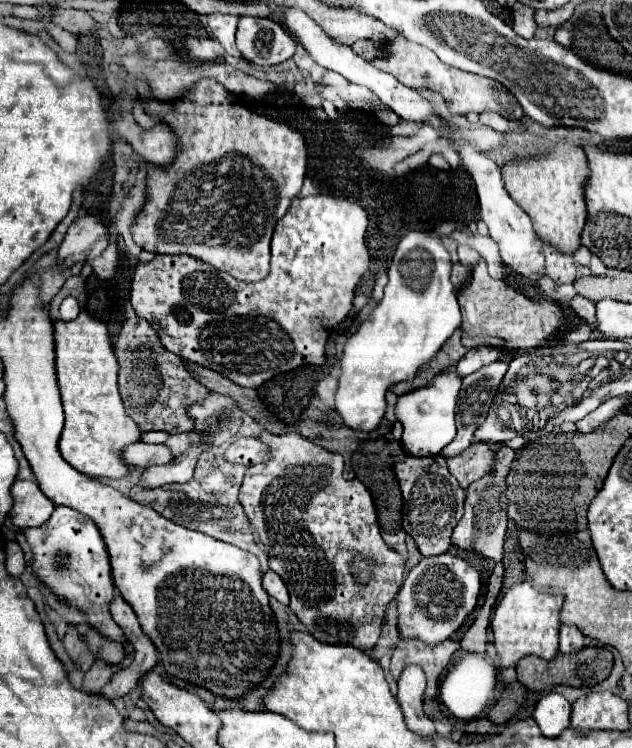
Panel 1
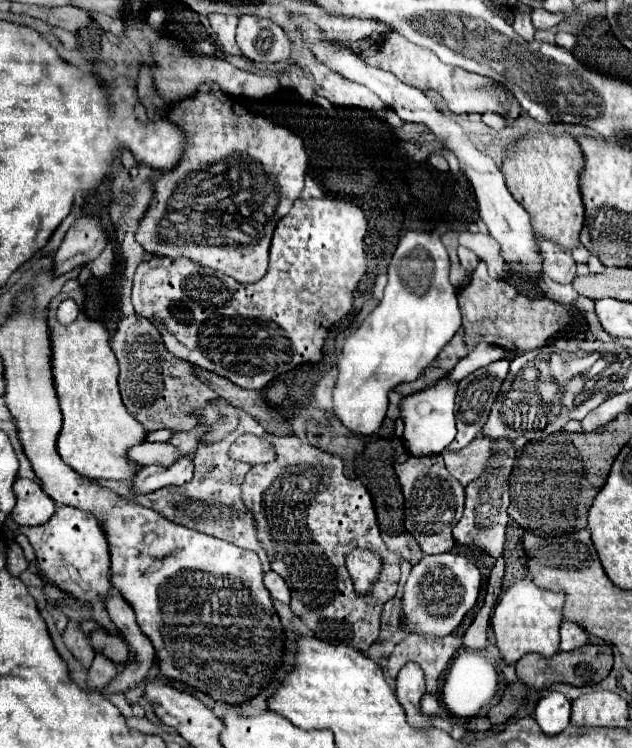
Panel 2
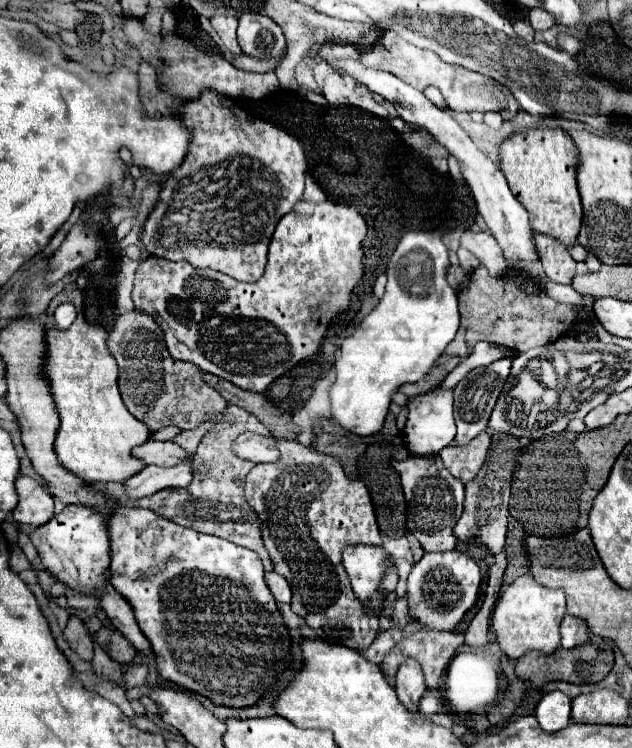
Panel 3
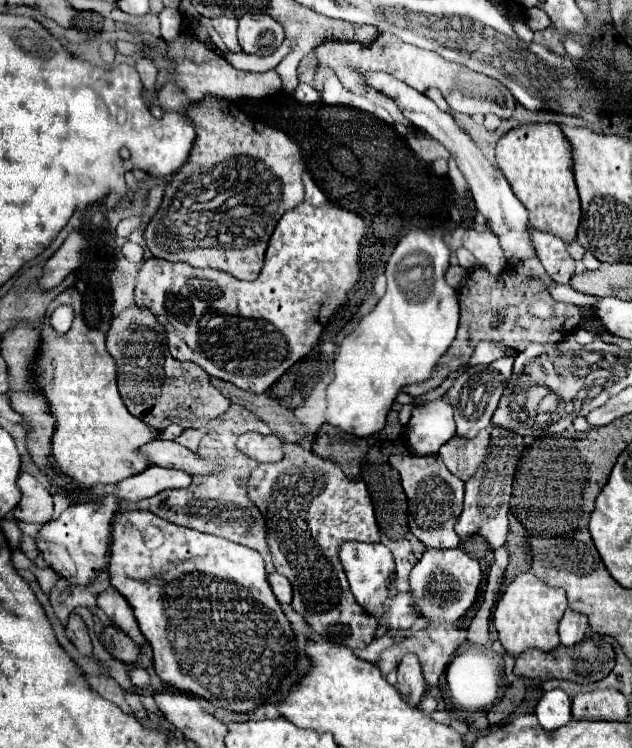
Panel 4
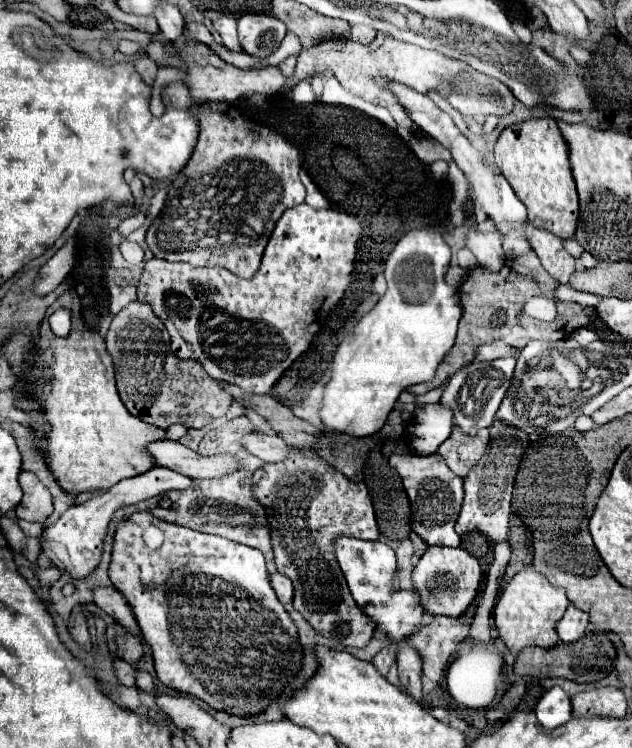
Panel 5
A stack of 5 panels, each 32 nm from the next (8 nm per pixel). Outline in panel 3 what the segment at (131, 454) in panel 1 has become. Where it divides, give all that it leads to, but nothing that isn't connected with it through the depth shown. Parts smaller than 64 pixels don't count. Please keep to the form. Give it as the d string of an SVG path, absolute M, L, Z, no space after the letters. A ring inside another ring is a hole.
M148 440L146 444L140 444L140 446L136 446L134 450L132 450L132 454L136 454L136 458L140 458L140 460L144 460L144 464L156 464L156 466L176 466L176 464L180 464L180 462L190 462L192 464L192 468L194 468L194 462L192 462L192 456L190 454L186 454L178 444L174 444L174 442L152 442L152 440Z

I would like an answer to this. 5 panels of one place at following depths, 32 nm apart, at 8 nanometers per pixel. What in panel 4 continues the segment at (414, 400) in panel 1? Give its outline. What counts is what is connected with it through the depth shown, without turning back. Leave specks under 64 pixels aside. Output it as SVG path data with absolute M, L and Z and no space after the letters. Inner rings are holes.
M448 396L414 404L410 422L406 426L406 434L408 446L414 454L438 454L440 446L444 446L456 434L456 424L452 418L452 406L448 402Z

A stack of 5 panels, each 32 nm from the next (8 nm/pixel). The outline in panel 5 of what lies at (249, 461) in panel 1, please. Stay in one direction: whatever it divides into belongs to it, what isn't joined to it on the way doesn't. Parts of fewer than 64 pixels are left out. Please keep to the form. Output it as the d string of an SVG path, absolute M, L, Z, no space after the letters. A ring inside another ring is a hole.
M246 434L240 444L262 462L280 462L288 456L288 446L280 436L264 436L264 434Z

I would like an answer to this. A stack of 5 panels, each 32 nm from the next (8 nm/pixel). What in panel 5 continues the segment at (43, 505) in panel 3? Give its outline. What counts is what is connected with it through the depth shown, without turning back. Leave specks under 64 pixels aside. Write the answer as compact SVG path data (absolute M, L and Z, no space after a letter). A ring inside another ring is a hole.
M22 472L18 484L24 496L16 506L16 516L28 522L46 522L52 514L52 496L48 488L32 472Z

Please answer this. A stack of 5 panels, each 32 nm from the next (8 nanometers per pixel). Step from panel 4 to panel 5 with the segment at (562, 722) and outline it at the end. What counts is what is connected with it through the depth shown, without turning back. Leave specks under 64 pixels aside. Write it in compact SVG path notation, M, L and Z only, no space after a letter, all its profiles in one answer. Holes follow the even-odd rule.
M558 686L548 690L536 704L536 718L546 730L554 730L572 718L570 698Z

